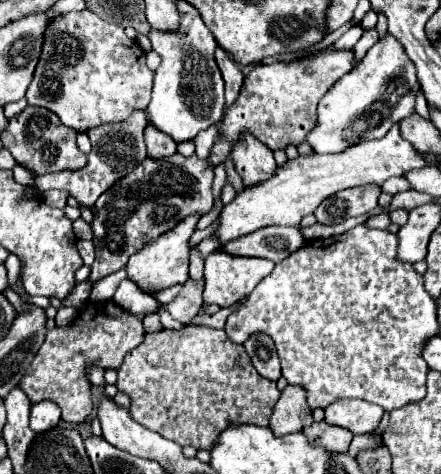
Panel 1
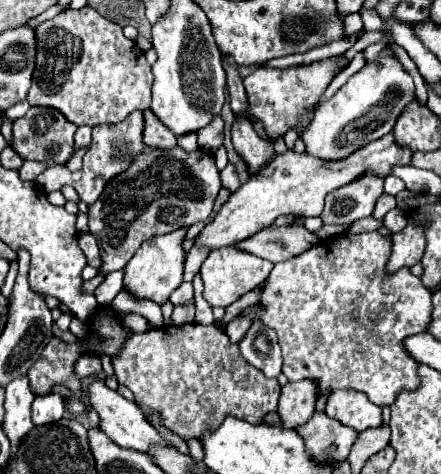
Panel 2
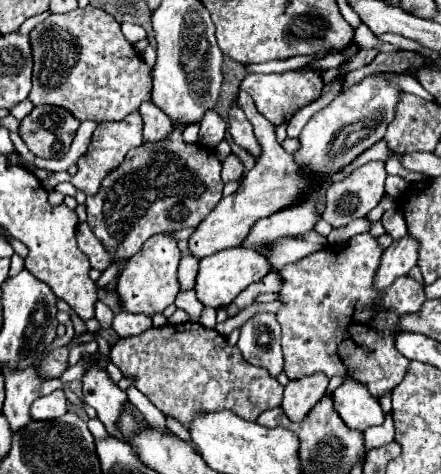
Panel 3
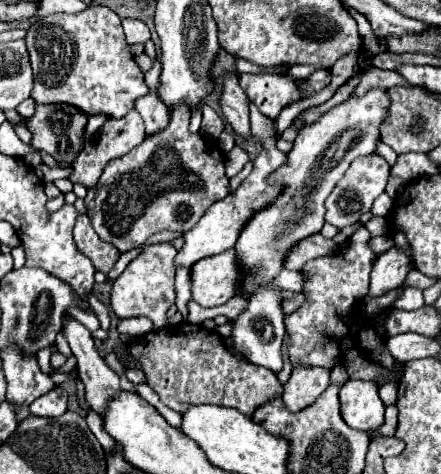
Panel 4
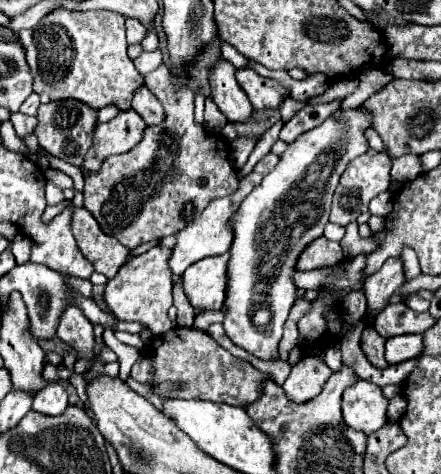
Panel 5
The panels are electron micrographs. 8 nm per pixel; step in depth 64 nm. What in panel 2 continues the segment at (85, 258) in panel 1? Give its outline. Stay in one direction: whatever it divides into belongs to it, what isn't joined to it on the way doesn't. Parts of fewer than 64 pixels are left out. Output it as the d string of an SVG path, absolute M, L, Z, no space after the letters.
M82 234L82 236L78 236L78 244L80 244L88 264L98 268L100 266L100 248L96 244L96 238L92 234Z

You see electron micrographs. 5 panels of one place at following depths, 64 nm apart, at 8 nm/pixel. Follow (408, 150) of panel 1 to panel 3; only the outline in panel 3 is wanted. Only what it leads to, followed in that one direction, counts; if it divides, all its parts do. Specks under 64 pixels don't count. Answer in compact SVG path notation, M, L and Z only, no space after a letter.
M238 90L238 96L236 96L236 104L238 108L244 110L246 118L250 120L250 124L254 126L254 134L262 146L262 154L260 158L256 160L256 166L244 176L244 180L240 182L240 188L222 198L220 204L200 222L198 230L192 234L192 238L188 240L188 248L190 248L190 254L198 256L198 258L204 258L204 256L210 256L212 252L218 252L218 250L224 250L224 248L232 248L232 246L240 246L248 236L252 224L256 224L256 220L264 218L264 216L272 216L274 212L280 212L280 208L290 208L290 206L296 206L300 204L300 200L306 200L310 198L312 194L316 194L316 212L322 214L324 212L324 200L326 200L326 188L332 186L334 182L340 182L344 180L346 176L350 176L356 168L372 162L372 160L378 160L378 162L386 162L390 158L390 148L386 144L386 140L380 140L376 142L372 148L368 148L366 152L362 152L356 160L352 160L348 166L344 166L342 170L334 172L332 176L318 176L318 174L312 174L310 170L306 170L304 166L300 166L296 160L294 160L294 154L288 154L278 142L276 142L276 134L274 134L274 128L272 124L268 124L260 112L256 112L254 104L252 104L252 98L248 96L248 92L244 90Z

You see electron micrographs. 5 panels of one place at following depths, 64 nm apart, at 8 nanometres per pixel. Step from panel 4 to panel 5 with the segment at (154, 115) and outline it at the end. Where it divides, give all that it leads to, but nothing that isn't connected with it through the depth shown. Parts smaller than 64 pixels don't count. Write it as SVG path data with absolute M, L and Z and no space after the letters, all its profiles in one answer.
M140 88L140 92L136 92L132 100L132 108L144 118L148 126L156 126L164 120L164 108L160 100L152 92L148 92L148 88Z

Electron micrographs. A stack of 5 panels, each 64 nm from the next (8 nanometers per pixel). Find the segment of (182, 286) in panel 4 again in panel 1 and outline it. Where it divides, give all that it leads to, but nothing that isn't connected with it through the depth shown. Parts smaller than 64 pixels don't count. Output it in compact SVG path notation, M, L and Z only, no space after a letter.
M210 234L210 236L206 236L206 238L198 244L198 250L200 250L200 254L206 258L206 254L212 254L212 252L216 250L216 246L220 246L220 242L218 242L216 234Z

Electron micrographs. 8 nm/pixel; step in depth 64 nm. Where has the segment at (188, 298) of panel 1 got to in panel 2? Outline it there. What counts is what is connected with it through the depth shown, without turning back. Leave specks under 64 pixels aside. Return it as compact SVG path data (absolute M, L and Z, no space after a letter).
M194 302L174 306L172 320L176 320L176 324L188 324L188 322L194 322Z

